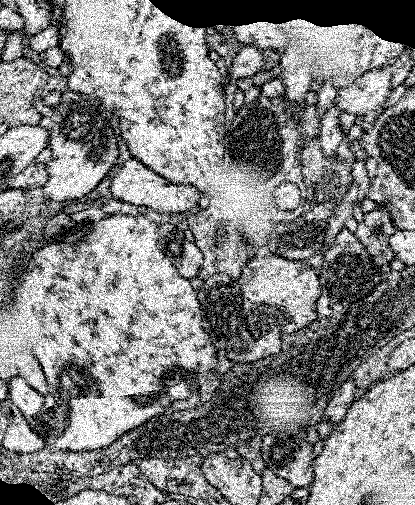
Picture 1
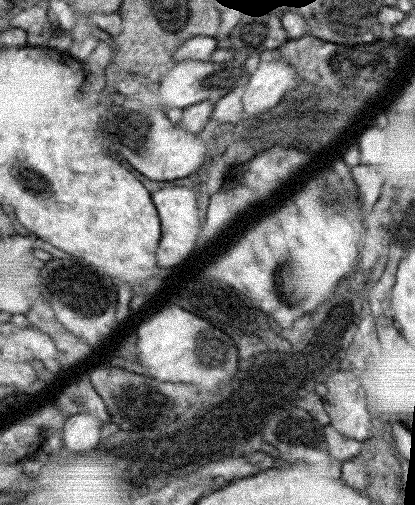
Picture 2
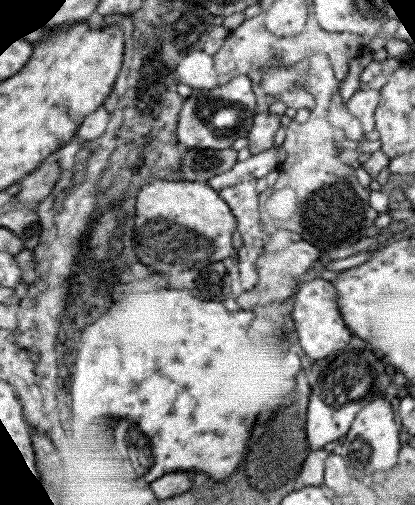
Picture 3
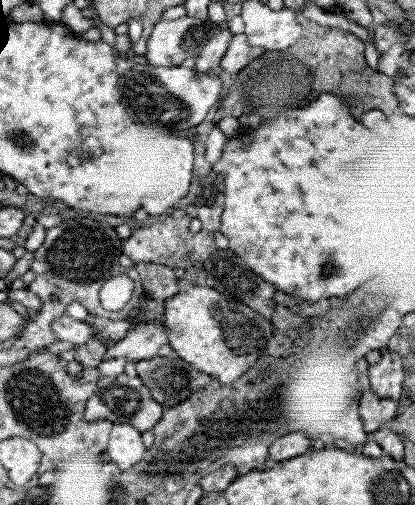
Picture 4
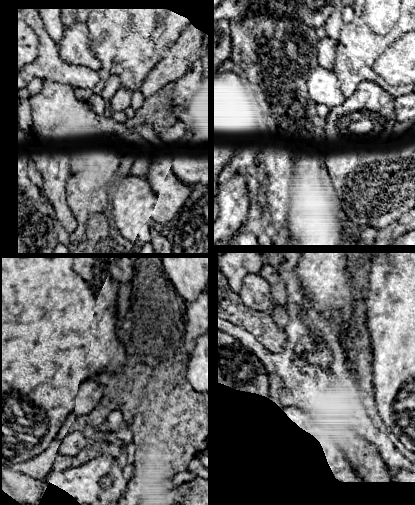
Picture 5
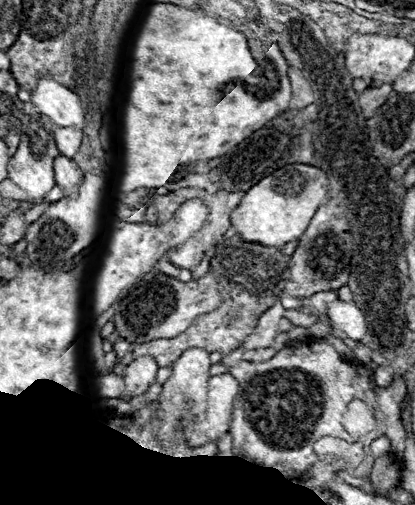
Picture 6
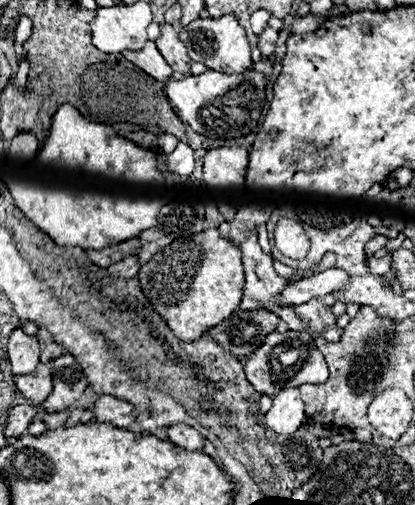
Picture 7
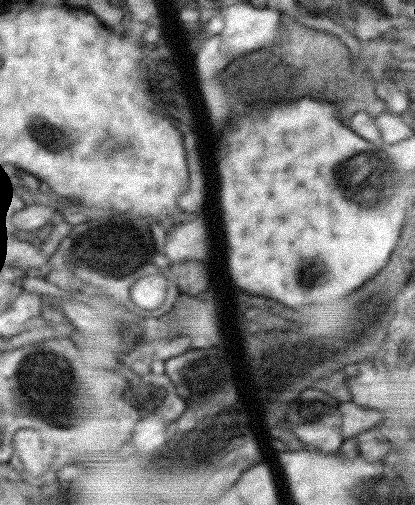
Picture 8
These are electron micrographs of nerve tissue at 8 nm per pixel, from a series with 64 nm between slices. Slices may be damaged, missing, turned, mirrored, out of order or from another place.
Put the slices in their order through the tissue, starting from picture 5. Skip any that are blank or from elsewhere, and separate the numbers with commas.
5, 3, 7, 4, 8, 1, 2, 6

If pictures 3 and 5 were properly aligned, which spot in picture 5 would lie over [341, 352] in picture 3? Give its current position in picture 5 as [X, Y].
[186, 204]

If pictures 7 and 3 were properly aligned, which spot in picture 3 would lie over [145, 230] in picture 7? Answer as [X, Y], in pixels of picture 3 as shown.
[170, 292]

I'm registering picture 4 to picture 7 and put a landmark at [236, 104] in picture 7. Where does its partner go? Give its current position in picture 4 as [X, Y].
[157, 99]

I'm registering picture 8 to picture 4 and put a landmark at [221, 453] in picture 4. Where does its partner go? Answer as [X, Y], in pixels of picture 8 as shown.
[235, 444]

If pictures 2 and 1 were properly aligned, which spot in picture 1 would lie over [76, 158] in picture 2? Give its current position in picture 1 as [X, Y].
[136, 89]

